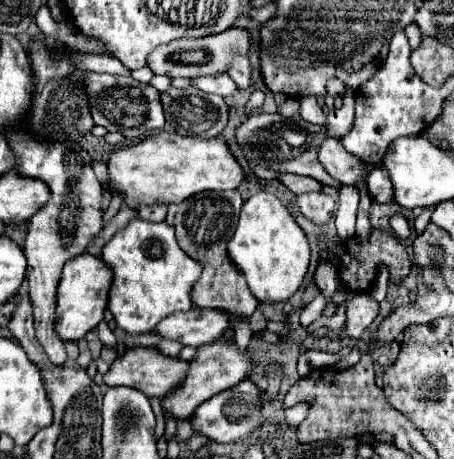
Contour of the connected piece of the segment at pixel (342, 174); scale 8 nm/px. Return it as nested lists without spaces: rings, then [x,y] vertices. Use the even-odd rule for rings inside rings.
[[[326,139],[318,147],[318,161],[324,165],[328,175],[344,185],[354,185],[360,175],[366,175],[362,161],[350,155],[338,139]]]

